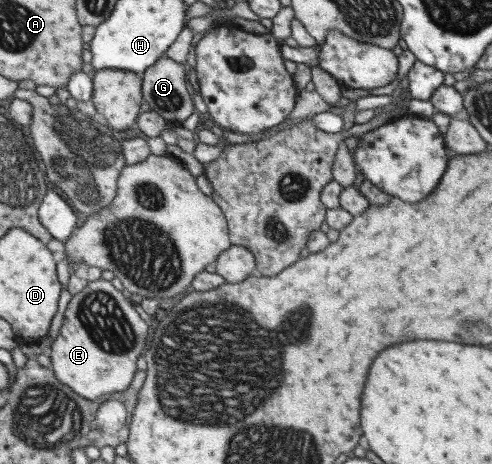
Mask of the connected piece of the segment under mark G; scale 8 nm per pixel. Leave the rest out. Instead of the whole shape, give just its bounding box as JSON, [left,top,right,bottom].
[140,56,193,122]

